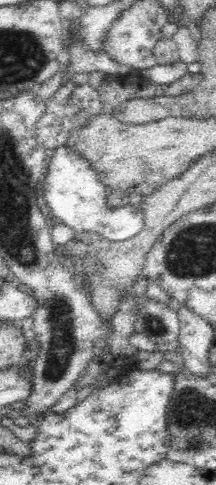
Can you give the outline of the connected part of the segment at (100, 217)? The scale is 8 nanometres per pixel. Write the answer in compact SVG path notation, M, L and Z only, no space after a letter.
M60 146L49 151L47 172L44 177L43 207L45 211L50 210L50 214L58 218L60 223L70 226L75 233L98 234L111 242L130 240L142 232L144 213L140 212L139 205L110 206L106 196L108 196L106 185L98 178L89 160L71 150L69 146Z

